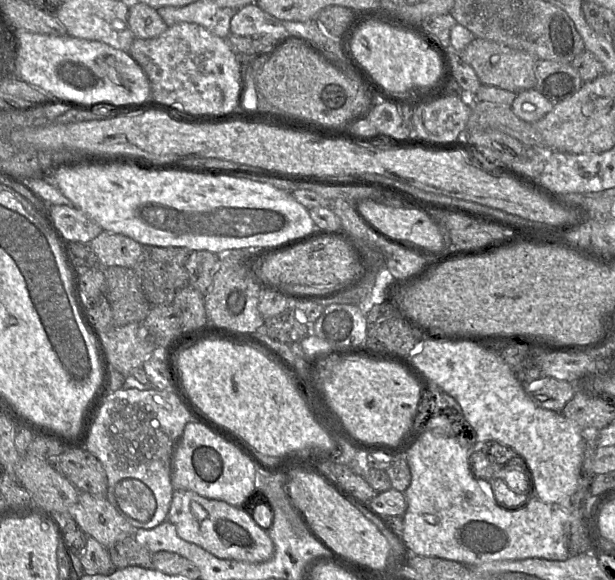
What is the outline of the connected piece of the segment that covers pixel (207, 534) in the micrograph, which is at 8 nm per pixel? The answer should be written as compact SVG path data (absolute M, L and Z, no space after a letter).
M190 490L174 491L167 520L175 526L182 539L221 559L257 563L269 560L275 552L268 531L255 522L246 508L208 499Z

